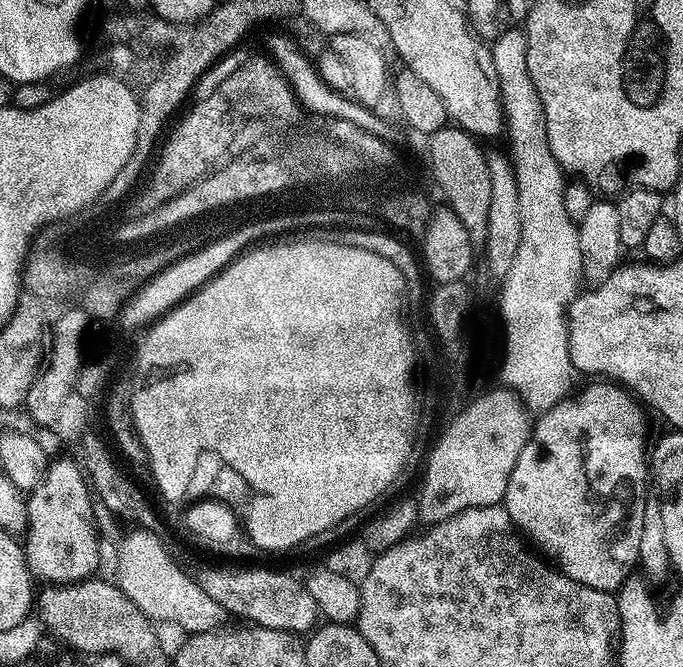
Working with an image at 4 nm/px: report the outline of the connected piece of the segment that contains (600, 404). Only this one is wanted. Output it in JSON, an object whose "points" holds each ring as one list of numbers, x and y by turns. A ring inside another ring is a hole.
{"points":[[616,382,596,383,600,384,588,384,581,392,573,391,557,402,553,408,547,408,545,412,539,413,537,420,540,421,537,424,535,421,531,425,526,446,522,446,522,454,518,454,518,462,514,462,514,470,510,470,502,507,508,511,517,529,533,545,537,544,535,547,549,561,554,562,555,567,563,576,568,576,574,582,582,582,582,586,590,586,594,590,616,594,619,593,620,587,628,581,628,577,637,571,638,565,641,563,638,542,642,542,642,514,644,513,644,503,648,501,650,495,650,489,648,489,648,482,650,486,650,462,646,457,646,448,644,452,644,418,635,402,632,401,633,393]]}

